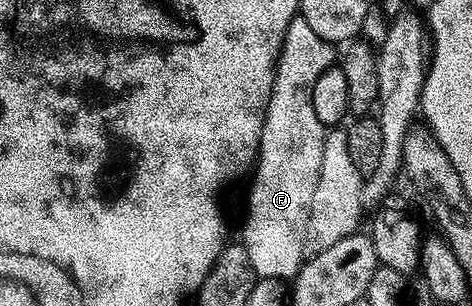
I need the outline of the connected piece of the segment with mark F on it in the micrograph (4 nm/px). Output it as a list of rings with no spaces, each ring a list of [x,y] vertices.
[[[296,16],[287,27],[281,52],[277,54],[277,70],[271,87],[271,99],[265,112],[265,126],[257,148],[253,182],[249,185],[249,210],[241,229],[240,244],[251,259],[251,267],[258,278],[270,277],[288,282],[307,260],[309,219],[313,196],[323,167],[323,147],[327,127],[315,116],[311,91],[315,79],[335,63],[334,42],[323,39],[307,23]]]

